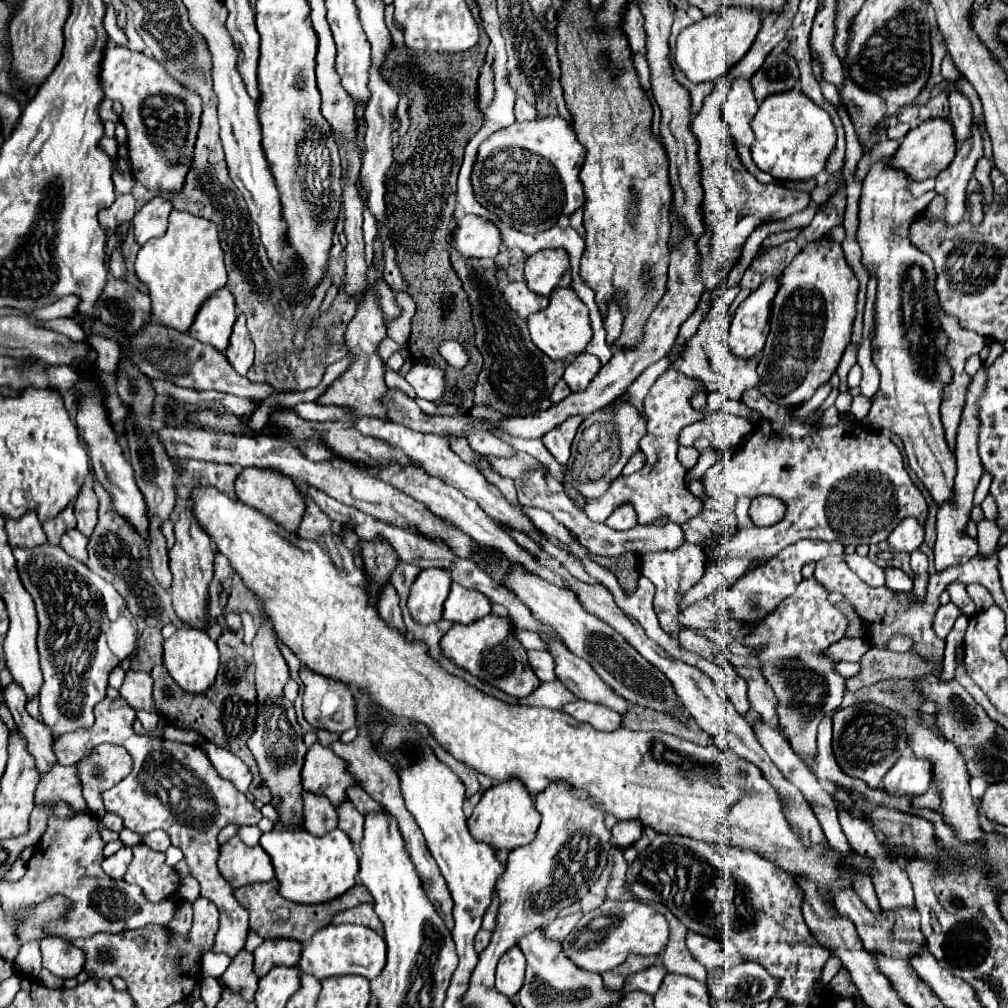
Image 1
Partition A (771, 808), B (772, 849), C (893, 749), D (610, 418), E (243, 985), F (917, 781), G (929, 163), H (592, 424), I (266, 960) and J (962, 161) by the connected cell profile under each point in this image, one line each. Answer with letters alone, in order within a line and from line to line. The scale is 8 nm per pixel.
A B
C
D H
E
F
G
I
J

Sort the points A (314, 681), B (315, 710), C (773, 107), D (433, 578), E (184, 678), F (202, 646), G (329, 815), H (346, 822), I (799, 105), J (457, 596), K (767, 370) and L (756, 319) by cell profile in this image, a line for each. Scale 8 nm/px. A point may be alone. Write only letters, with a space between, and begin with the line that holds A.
A B
C I
D
E F
G
H
J
K
L

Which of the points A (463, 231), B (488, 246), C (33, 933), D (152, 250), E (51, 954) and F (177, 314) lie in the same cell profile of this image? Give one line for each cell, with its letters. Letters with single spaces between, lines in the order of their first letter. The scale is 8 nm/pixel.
A B
C
D F
E

